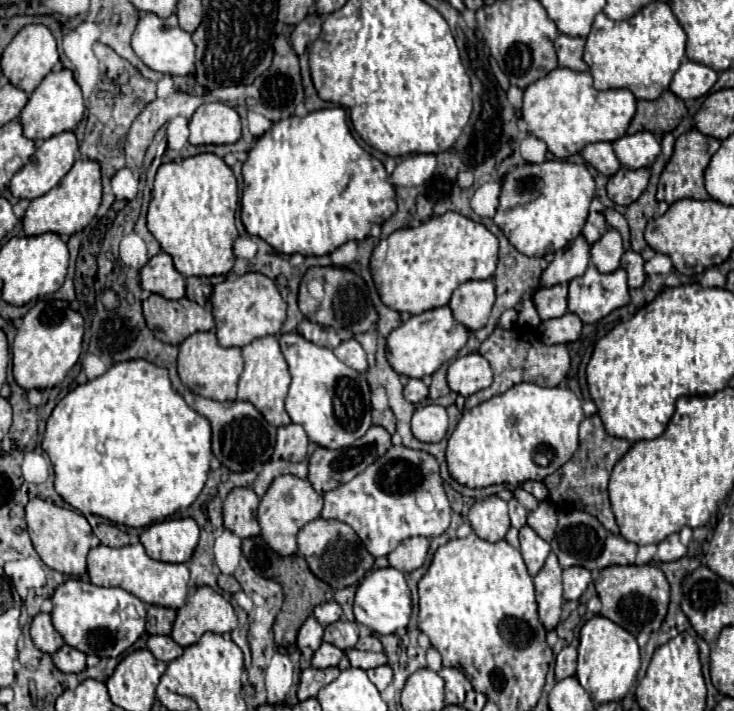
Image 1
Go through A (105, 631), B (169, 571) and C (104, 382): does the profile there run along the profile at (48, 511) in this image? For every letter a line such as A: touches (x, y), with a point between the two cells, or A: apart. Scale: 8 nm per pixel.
A: touches (73, 577)
B: touches (86, 561)
C: touches (79, 511)

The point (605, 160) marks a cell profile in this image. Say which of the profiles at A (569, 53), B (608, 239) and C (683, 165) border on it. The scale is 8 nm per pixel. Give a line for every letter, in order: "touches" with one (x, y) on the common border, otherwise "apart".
A: apart
B: apart
C: apart

